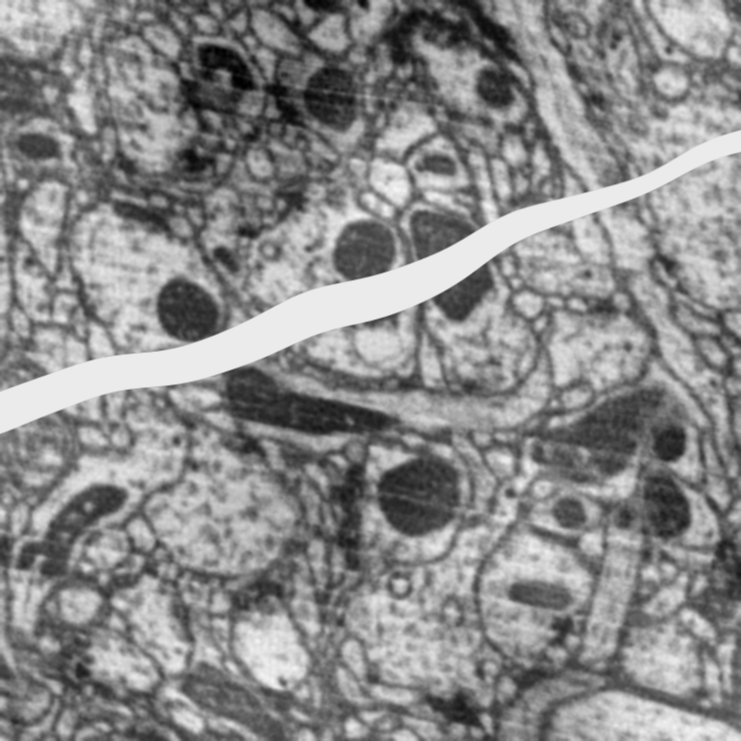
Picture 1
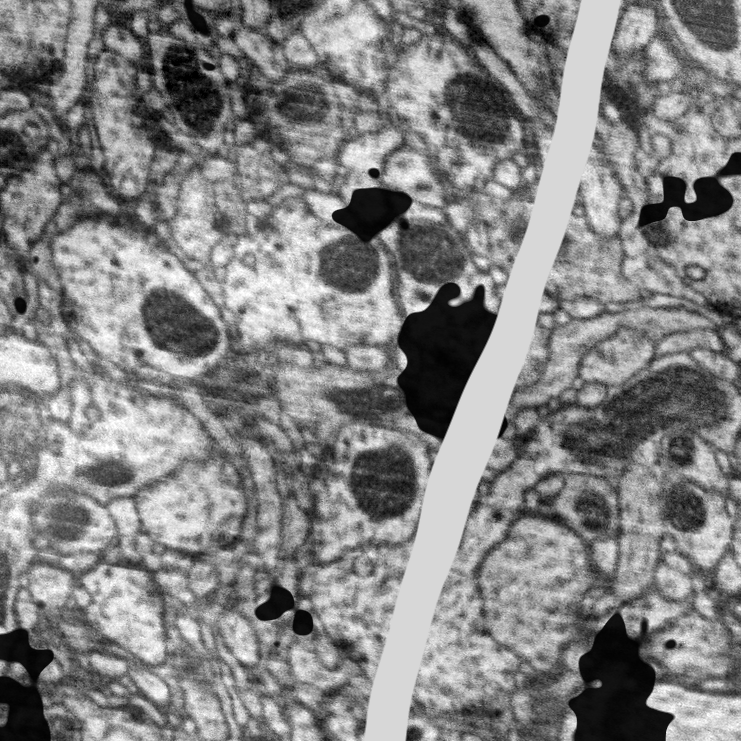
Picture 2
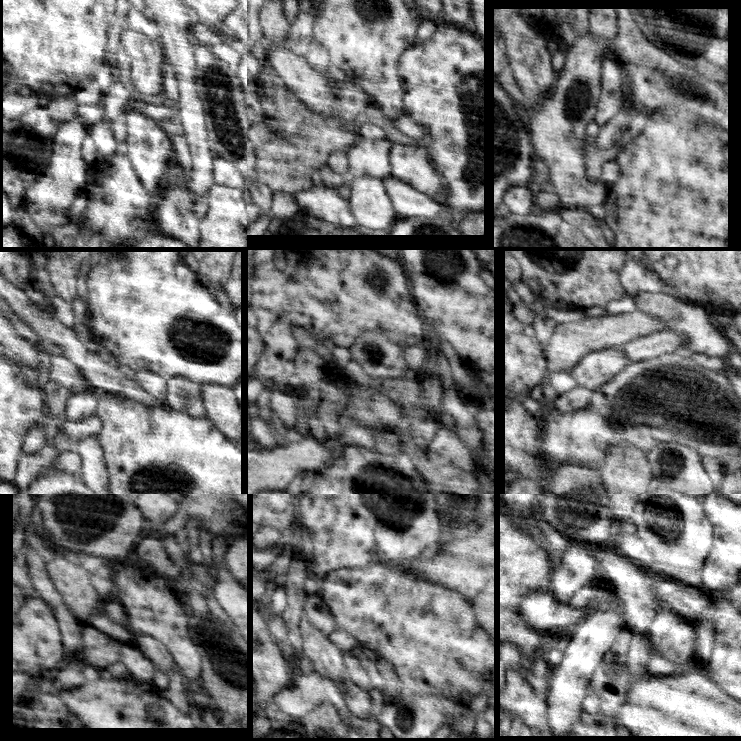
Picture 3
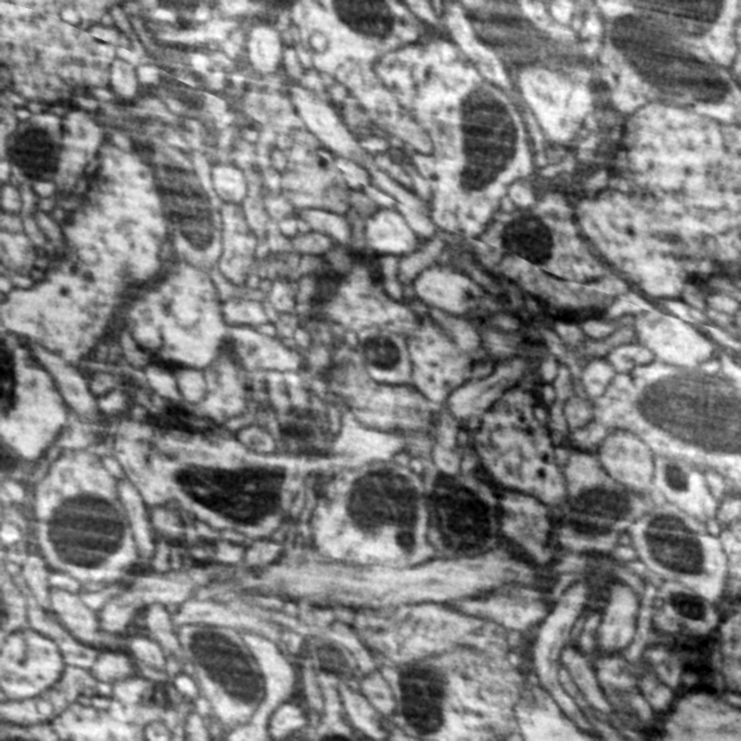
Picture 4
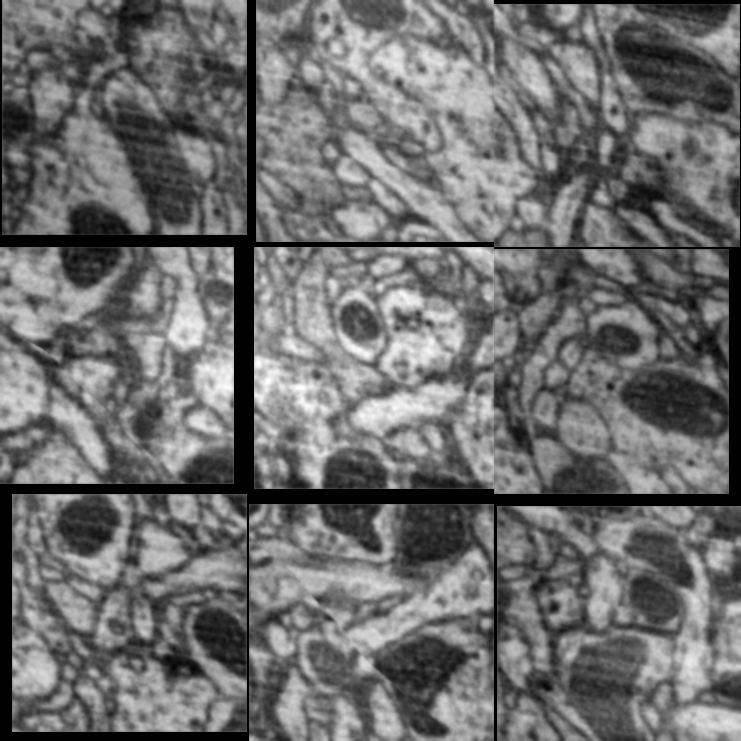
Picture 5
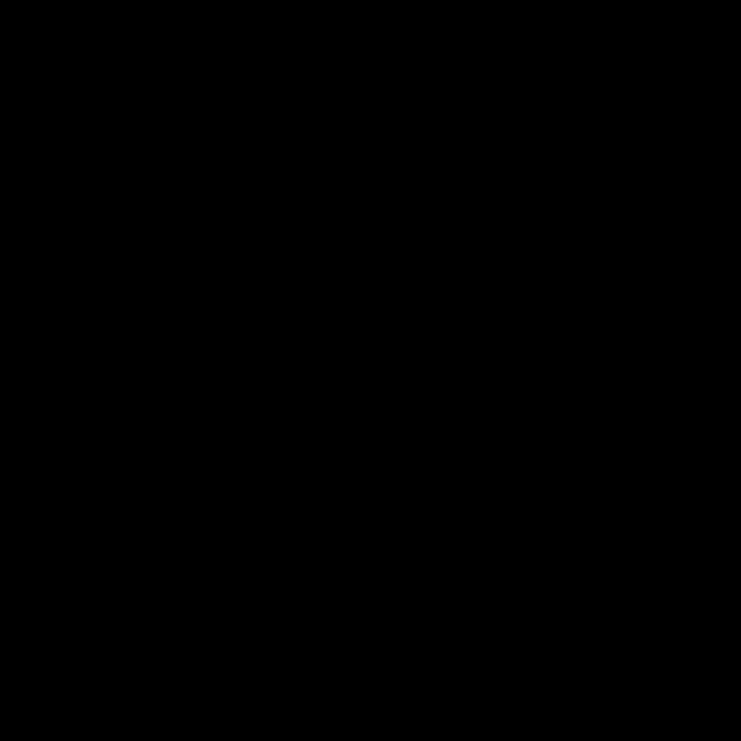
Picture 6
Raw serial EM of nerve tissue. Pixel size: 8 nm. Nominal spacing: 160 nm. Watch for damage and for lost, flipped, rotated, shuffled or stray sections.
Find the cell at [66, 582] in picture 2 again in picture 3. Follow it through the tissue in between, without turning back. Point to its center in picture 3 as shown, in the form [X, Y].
[73, 583]

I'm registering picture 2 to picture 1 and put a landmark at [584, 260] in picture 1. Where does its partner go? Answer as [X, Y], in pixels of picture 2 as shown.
[601, 258]

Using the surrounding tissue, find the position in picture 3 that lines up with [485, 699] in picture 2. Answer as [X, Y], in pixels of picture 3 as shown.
[473, 691]

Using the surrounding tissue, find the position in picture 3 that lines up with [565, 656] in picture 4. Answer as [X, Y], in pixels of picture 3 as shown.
[554, 644]

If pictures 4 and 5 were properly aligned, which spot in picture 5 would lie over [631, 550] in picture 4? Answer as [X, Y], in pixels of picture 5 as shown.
[608, 547]

